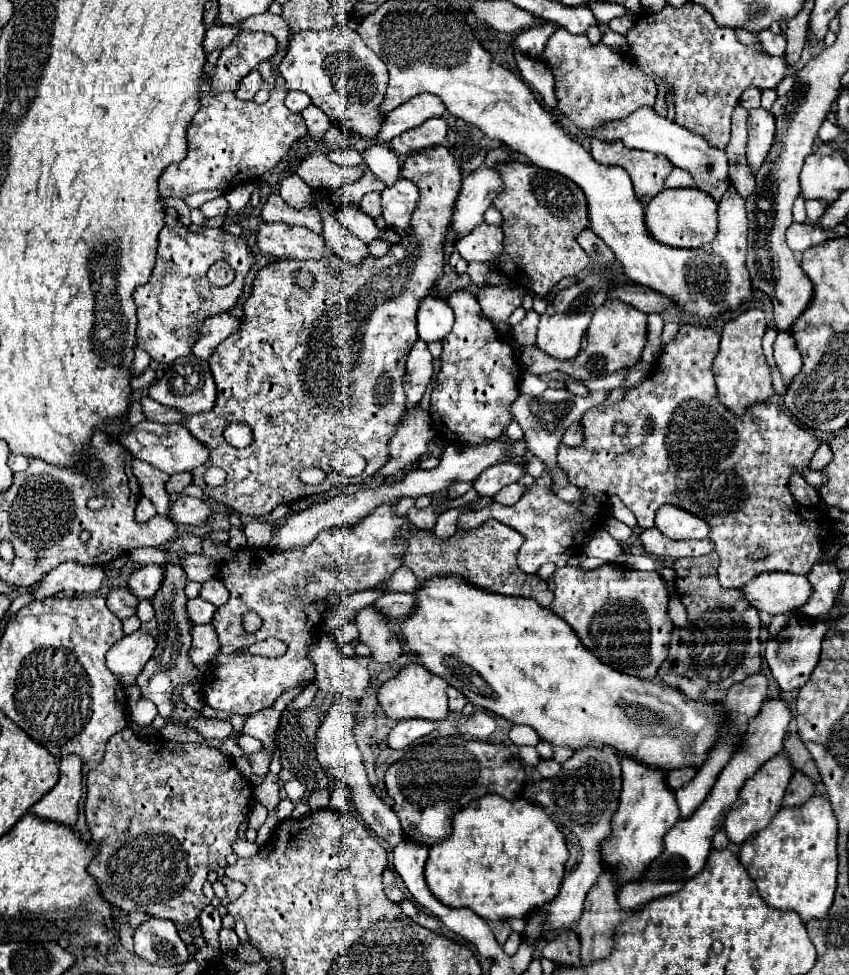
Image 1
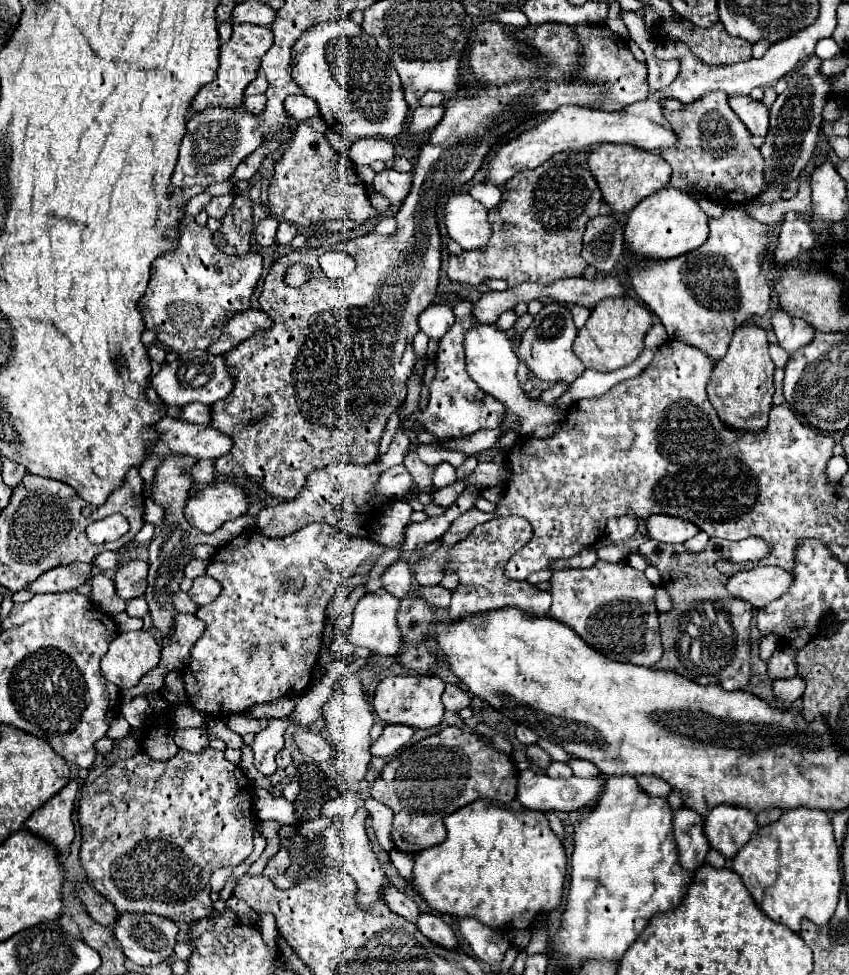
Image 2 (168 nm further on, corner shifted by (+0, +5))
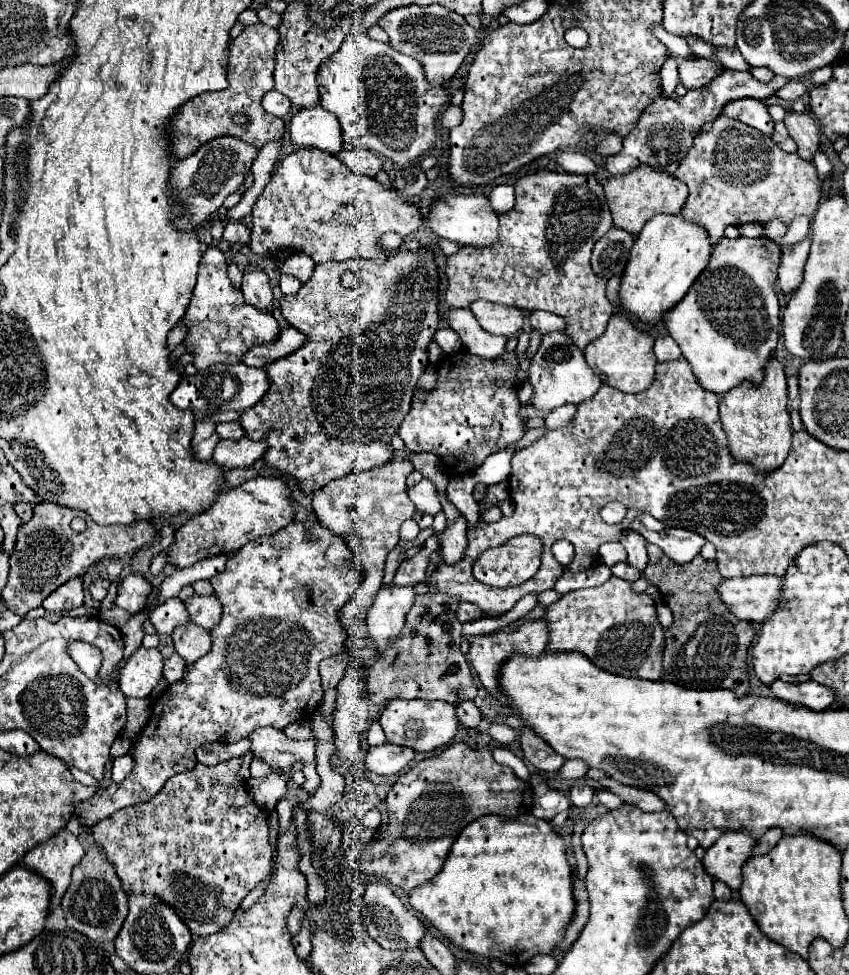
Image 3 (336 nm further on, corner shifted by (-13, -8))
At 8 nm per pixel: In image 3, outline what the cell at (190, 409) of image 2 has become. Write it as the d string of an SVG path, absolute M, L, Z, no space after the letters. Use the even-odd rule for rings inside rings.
M218 423L216 431L222 439L242 439L244 437L244 429L240 423Z

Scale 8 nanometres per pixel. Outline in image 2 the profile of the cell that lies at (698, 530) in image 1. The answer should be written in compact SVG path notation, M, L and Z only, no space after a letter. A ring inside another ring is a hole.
M655 514L647 518L647 534L653 540L667 542L667 544L681 544L689 538L693 538L699 532L699 528L683 518L677 516L665 516L665 514Z

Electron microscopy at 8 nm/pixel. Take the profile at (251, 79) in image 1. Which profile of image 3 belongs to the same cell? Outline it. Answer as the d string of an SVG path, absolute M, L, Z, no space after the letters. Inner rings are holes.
M272 89L270 93L264 95L264 99L262 99L262 107L264 107L270 115L286 117L286 115L290 113L290 109L292 109L292 101L290 101L286 95L282 95L282 93L278 93L278 91Z

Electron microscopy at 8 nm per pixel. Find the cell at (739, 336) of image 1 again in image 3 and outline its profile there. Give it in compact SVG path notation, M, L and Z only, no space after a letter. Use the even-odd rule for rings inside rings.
M770 359L764 369L764 381L752 385L748 381L736 385L720 399L720 419L728 437L730 455L736 461L750 463L758 473L776 471L788 457L792 445L792 427L788 415L786 375L780 361Z

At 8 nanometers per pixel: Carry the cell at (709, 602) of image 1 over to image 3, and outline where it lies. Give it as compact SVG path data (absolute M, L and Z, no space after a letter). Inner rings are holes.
M648 543L646 549L648 549L650 561L648 561L644 575L652 585L658 587L658 591L664 597L664 603L672 609L672 615L674 615L672 627L664 631L666 647L664 647L664 657L662 657L662 669L664 669L662 681L672 681L688 689L732 689L738 697L746 695L748 693L746 657L748 657L748 647L754 639L754 627L748 621L740 621L732 617L732 613L724 609L724 603L720 601L720 597L716 597L714 587L716 583L722 581L716 569L716 561L706 561L702 555L698 555L690 563L678 565L670 557L666 557L660 547Z

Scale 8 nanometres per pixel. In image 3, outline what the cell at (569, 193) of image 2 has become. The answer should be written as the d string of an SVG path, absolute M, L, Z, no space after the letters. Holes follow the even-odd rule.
M542 169L518 179L514 189L516 205L508 213L498 215L498 241L488 247L464 245L456 255L448 257L448 287L444 293L444 303L448 307L468 309L474 301L486 299L520 309L550 311L566 319L566 327L562 329L562 333L566 333L576 343L576 347L584 351L590 341L604 333L608 319L616 311L604 293L606 279L598 277L590 267L590 253L594 249L594 243L612 227L604 189L594 175L576 175L550 169Z

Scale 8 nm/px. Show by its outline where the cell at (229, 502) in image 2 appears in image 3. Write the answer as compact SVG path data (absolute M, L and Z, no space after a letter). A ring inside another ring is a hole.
M256 477L242 483L236 489L224 491L216 503L206 511L182 525L174 533L174 543L164 549L166 563L178 569L190 567L206 557L238 551L248 541L270 535L294 521L294 505L290 497L290 487L280 477Z

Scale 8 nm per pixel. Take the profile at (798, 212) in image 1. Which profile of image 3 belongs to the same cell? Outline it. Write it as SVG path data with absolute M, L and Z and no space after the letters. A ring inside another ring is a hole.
M798 215L790 225L788 225L788 231L786 235L778 241L780 249L786 249L786 247L792 247L796 243L800 243L802 239L806 239L810 233L810 219L804 217L804 215Z

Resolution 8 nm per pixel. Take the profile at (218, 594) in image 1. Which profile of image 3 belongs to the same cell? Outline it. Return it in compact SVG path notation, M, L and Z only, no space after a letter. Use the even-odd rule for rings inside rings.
M192 595L184 601L188 609L188 621L194 625L200 625L204 629L212 629L220 621L220 601L216 601L216 595Z

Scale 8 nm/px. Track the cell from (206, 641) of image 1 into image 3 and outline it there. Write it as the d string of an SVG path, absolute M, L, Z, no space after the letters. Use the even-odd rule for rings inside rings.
M184 623L172 631L176 653L186 661L192 663L198 657L206 655L210 651L210 633L206 629L200 629L198 625Z

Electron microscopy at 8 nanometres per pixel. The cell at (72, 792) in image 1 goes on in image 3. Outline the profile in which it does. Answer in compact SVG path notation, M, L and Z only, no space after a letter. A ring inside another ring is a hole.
M62 829L56 837L52 837L52 841L30 849L22 859L24 867L38 873L50 883L52 887L52 899L48 907L50 911L54 911L60 905L60 899L70 885L72 865L76 865L80 857L84 857L80 841L68 829Z

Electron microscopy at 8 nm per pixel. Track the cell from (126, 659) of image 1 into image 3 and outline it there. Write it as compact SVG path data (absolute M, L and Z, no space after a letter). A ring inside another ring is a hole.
M138 649L120 673L120 689L126 697L148 697L162 677L164 657L158 649Z

